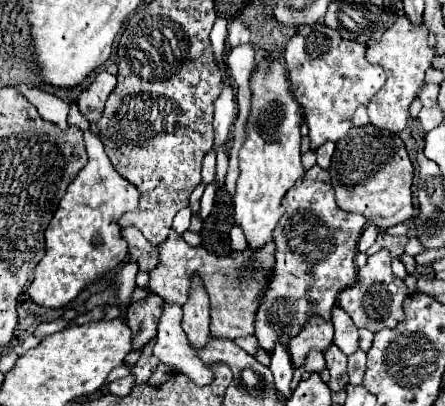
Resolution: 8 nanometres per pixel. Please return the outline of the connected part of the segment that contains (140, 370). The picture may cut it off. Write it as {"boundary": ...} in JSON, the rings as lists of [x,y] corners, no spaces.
{"boundary":[[[154,339],[142,349],[140,359],[138,359],[136,365],[132,367],[132,375],[134,375],[134,379],[136,379],[136,385],[146,383],[146,381],[150,379],[150,375],[154,373],[154,369],[158,367],[158,363],[160,363],[160,361],[152,355],[152,347],[154,347]]]}

